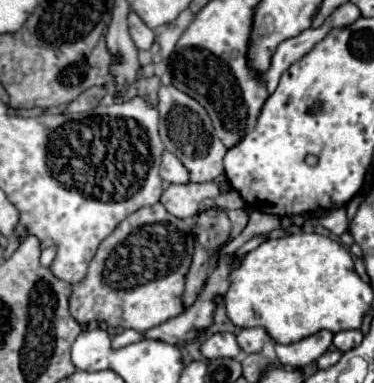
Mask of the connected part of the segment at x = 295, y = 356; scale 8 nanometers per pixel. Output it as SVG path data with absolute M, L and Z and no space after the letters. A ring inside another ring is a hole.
M319 331L307 339L291 343L291 345L275 343L275 353L277 353L279 363L283 363L287 367L307 367L309 363L317 361L327 351L331 341L333 341L331 331Z

